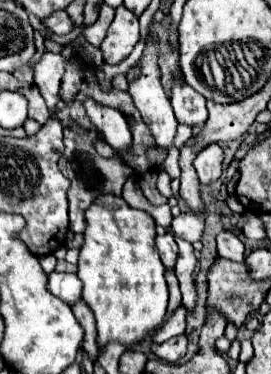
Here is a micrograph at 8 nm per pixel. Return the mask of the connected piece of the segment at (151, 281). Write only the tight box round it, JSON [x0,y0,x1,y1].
[78,194,168,348]

